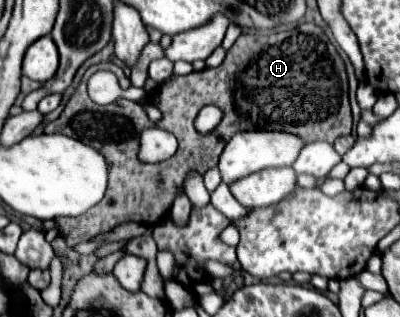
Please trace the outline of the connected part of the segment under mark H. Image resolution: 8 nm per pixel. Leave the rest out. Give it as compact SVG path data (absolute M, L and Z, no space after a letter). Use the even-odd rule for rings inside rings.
M312 22L298 24L296 28L288 30L288 38L272 38L266 48L260 48L256 38L258 34L242 34L218 68L206 68L188 76L172 76L162 84L160 92L152 96L152 102L158 104L162 112L164 130L172 132L178 140L178 152L158 164L144 164L138 160L140 130L152 126L142 106L126 98L100 106L92 102L86 92L86 82L94 72L106 68L118 70L118 66L106 62L86 70L76 94L70 98L60 118L46 126L46 132L66 134L102 152L106 162L110 162L110 176L106 196L94 208L90 208L90 212L76 218L54 218L58 232L68 246L88 242L98 232L110 230L120 222L162 222L166 218L166 210L174 202L174 186L182 188L182 182L190 170L204 174L206 170L214 168L234 132L284 130L304 138L304 142L324 140L330 144L336 138L350 134L352 112L348 102L348 78L344 62L324 30ZM204 104L216 104L224 112L222 122L208 136L198 134L194 128L194 118Z

